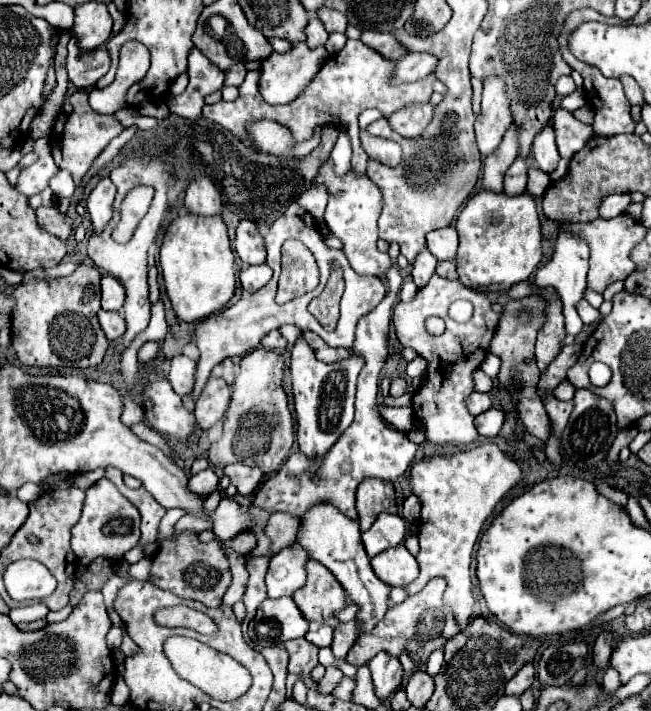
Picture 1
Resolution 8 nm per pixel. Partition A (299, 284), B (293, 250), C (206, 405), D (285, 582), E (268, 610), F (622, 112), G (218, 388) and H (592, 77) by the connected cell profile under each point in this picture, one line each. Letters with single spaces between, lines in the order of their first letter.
A B
C G
D
E
F H

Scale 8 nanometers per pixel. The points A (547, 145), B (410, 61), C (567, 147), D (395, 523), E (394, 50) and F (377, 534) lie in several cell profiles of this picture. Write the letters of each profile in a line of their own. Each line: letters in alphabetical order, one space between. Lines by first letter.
A
B
C
D F
E

